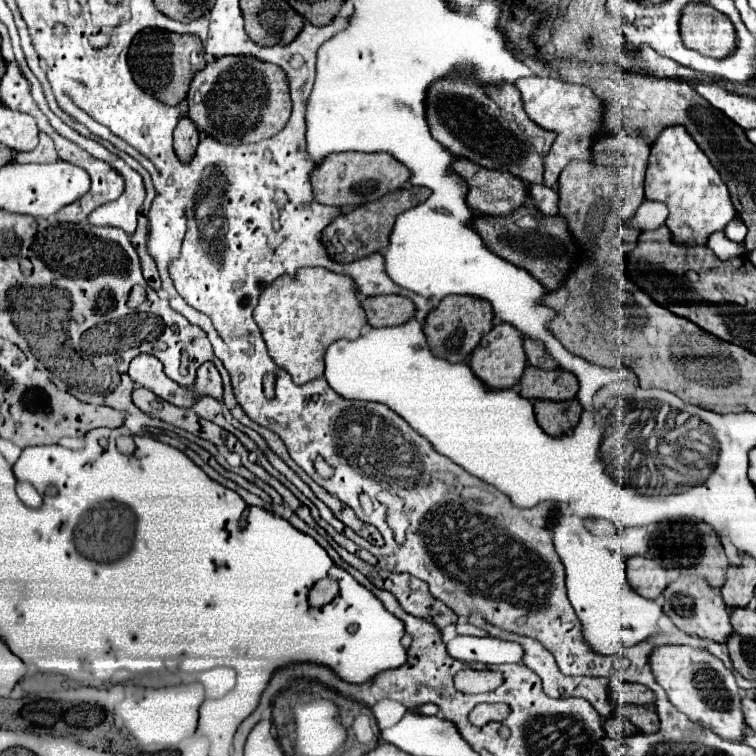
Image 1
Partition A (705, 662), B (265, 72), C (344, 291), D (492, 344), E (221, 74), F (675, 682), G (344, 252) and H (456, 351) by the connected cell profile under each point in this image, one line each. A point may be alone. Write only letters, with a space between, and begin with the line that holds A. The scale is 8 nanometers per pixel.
A F
B E
C
D
G
H

